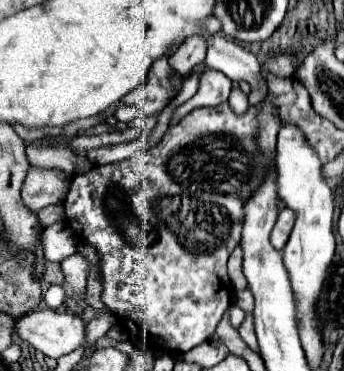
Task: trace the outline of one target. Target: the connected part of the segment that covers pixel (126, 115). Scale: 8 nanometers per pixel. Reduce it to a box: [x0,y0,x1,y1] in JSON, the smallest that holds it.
[114,106,138,124]

